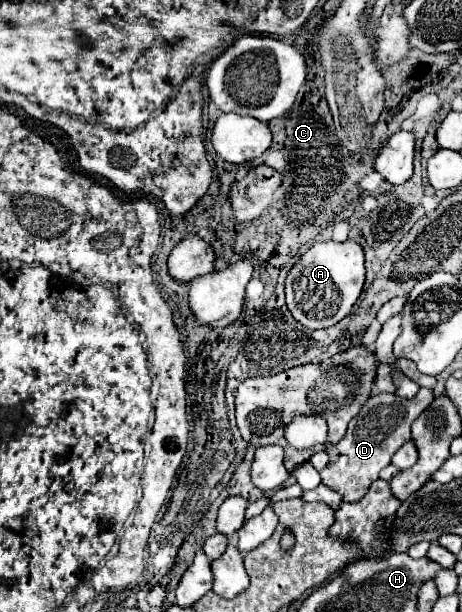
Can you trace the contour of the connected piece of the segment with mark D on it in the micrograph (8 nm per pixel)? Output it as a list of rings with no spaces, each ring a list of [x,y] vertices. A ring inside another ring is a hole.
[[[420,389],[414,399],[402,399],[392,393],[376,393],[372,395],[360,413],[348,423],[346,435],[338,443],[326,443],[326,453],[330,457],[328,465],[320,471],[322,483],[340,493],[344,501],[354,503],[366,495],[370,485],[378,479],[380,469],[390,465],[392,455],[410,439],[410,425],[414,419],[432,403],[432,389]]]

